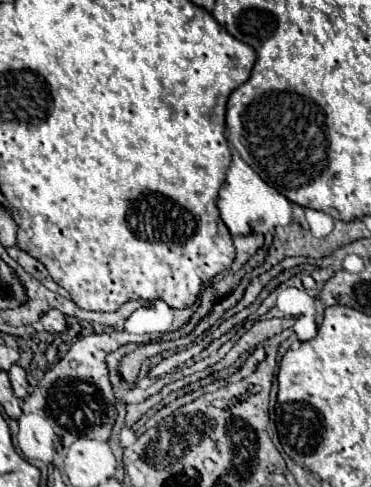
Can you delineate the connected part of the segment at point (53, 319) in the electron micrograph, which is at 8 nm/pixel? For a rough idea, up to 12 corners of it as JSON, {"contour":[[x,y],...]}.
{"contour":[[55,308],[39,316],[39,324],[47,332],[63,332],[65,316]]}

